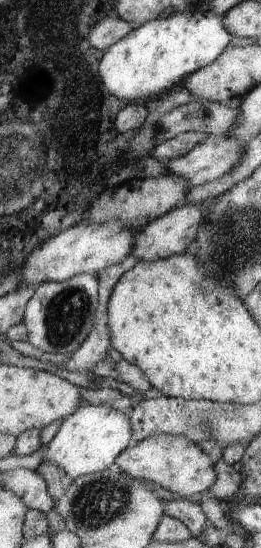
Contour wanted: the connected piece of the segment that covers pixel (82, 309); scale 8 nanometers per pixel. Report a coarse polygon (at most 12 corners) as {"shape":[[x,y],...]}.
{"shape":[[93,273],[42,282],[22,323],[31,345],[72,354],[94,330]]}

